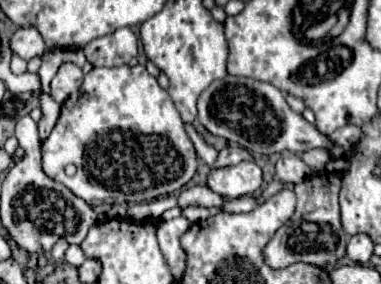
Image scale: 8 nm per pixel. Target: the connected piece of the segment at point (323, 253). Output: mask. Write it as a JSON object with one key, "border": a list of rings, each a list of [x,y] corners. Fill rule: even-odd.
{"border":[[[334,172],[312,176],[294,186],[294,194],[298,198],[296,212],[264,248],[264,258],[270,268],[286,268],[296,262],[306,262],[324,268],[326,264],[334,266],[346,254],[348,236],[344,234],[344,228],[340,224],[338,192],[340,192],[340,174]]]}

